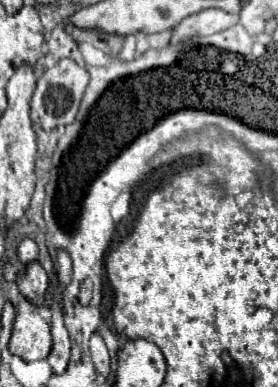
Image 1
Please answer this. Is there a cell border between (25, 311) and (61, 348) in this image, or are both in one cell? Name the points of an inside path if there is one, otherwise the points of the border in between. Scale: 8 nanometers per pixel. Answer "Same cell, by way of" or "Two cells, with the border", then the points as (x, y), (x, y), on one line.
Two cells, with the border (47, 359), (47, 357), (50, 355), (50, 352), (52, 351), (53, 346), (51, 323), (49, 320)

